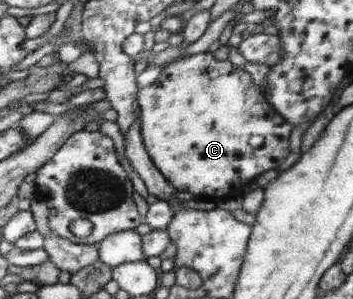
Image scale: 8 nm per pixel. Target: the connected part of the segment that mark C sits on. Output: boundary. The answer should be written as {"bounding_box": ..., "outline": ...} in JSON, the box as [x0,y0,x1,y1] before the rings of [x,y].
{"bounding_box":[138,52,294,200],"outline":[[[203,52],[200,54],[192,55],[188,58],[176,59],[166,66],[163,66],[162,75],[158,78],[158,81],[154,85],[148,87],[139,88],[138,93],[139,100],[139,122],[142,125],[143,144],[150,154],[154,165],[158,168],[158,171],[179,191],[188,191],[193,193],[196,198],[222,200],[232,199],[234,197],[243,197],[246,192],[243,187],[255,182],[256,177],[264,171],[270,171],[270,169],[278,169],[278,166],[286,159],[289,150],[289,137],[290,132],[294,125],[288,122],[279,113],[276,113],[274,106],[267,100],[266,94],[259,85],[255,84],[254,78],[247,72],[246,69],[237,68],[230,61],[221,61],[216,59],[214,52]]]}

